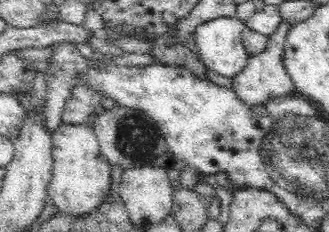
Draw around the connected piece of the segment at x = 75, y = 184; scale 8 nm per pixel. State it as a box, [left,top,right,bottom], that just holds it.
[47,123,113,215]

